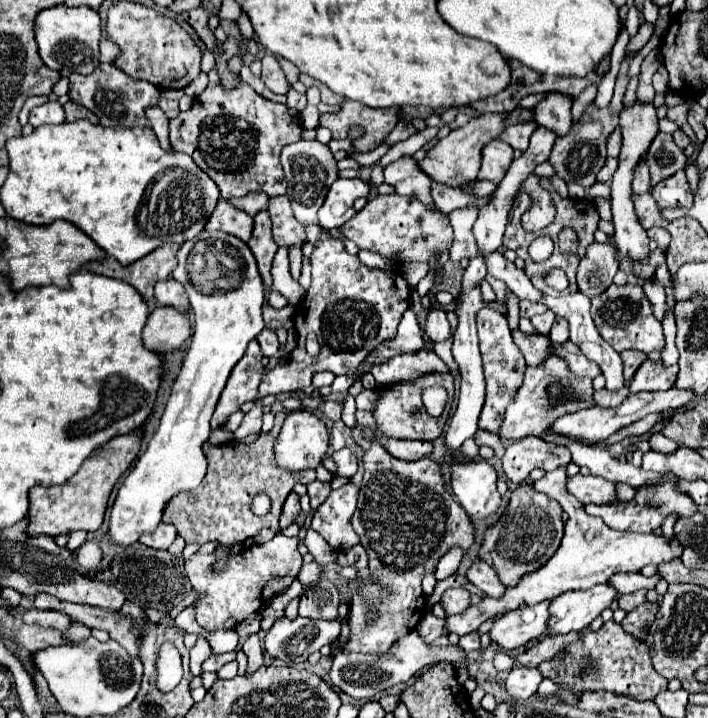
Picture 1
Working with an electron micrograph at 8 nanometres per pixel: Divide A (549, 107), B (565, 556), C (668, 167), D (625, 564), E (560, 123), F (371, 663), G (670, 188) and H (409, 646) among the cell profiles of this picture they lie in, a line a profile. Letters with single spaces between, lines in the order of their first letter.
A E
B D
C
F H
G

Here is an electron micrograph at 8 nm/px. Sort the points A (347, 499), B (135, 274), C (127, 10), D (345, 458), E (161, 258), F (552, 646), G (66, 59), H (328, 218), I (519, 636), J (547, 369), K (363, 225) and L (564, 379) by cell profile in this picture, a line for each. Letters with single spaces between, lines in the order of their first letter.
A
B E
C
D
F
G
H
I
J L
K

